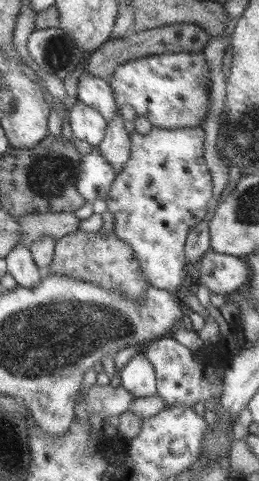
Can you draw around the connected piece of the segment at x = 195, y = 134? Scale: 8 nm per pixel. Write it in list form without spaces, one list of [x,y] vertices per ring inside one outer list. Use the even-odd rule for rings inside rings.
[[[201,125],[162,129],[152,126],[146,135],[131,132],[130,153],[122,170],[118,170],[112,180],[106,211],[113,217],[113,234],[128,244],[138,260],[141,272],[151,287],[164,289],[175,295],[186,276],[187,259],[183,249],[189,227],[196,225],[206,215],[208,201],[212,197],[212,182],[202,156],[204,131]]]

